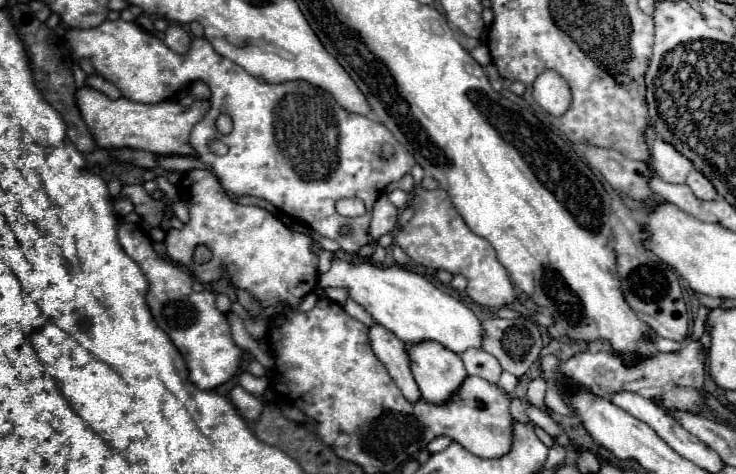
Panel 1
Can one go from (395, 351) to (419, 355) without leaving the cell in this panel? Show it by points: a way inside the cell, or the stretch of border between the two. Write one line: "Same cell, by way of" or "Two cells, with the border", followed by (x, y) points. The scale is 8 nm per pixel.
Two cells, with the border (406, 345), (410, 359), (410, 368), (423, 397)

